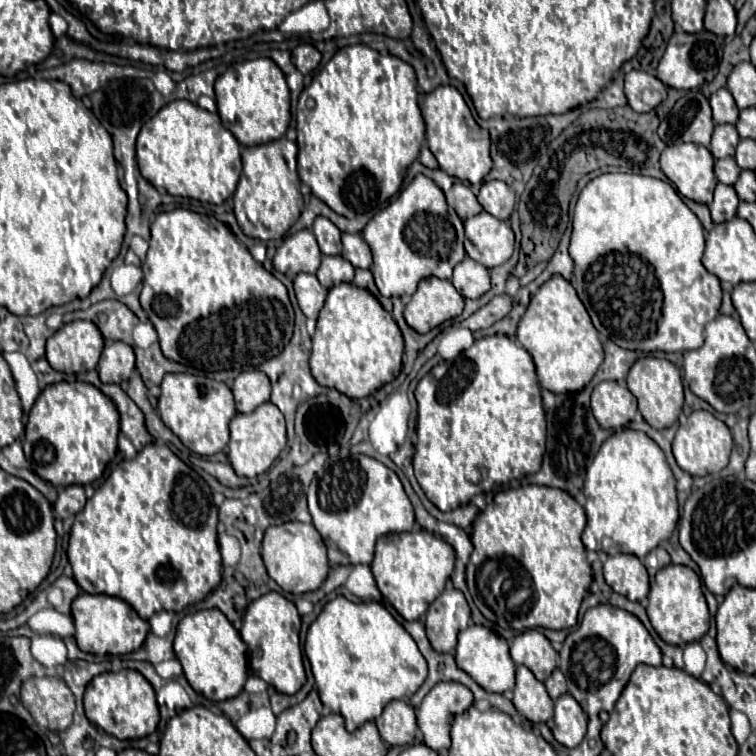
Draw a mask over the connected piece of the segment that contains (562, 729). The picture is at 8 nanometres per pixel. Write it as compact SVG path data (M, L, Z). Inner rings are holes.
M564 693L554 703L554 717L552 717L552 733L558 743L566 747L576 747L586 735L586 723L588 717L578 705L578 701Z

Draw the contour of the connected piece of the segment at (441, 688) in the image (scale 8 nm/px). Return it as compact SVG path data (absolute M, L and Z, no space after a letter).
M440 681L434 685L416 710L418 727L424 743L438 751L450 747L450 725L456 713L466 711L474 703L472 691L454 681Z

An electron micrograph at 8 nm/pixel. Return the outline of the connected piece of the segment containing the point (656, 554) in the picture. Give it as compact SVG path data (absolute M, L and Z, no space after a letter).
M658 547L652 550L643 560L643 563L648 571L650 581L654 581L656 573L670 564L671 559L669 554L662 548Z

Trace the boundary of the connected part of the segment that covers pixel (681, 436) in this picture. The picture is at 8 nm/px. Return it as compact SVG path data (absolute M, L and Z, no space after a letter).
M692 411L686 425L680 425L676 437L672 441L672 453L680 465L690 475L708 475L714 471L722 471L728 465L728 457L732 451L732 433L730 429L716 419L710 411Z

